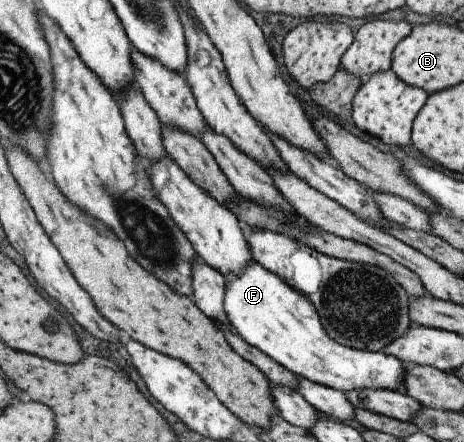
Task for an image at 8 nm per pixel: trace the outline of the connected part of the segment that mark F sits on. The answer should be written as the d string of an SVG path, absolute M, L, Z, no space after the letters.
M251 261L234 277L225 278L223 311L229 326L250 346L256 347L275 363L295 374L296 377L345 393L354 389L391 390L404 392L405 366L395 356L380 351L348 348L332 340L318 318L312 303L306 296L290 288L279 276L268 272L256 261Z

